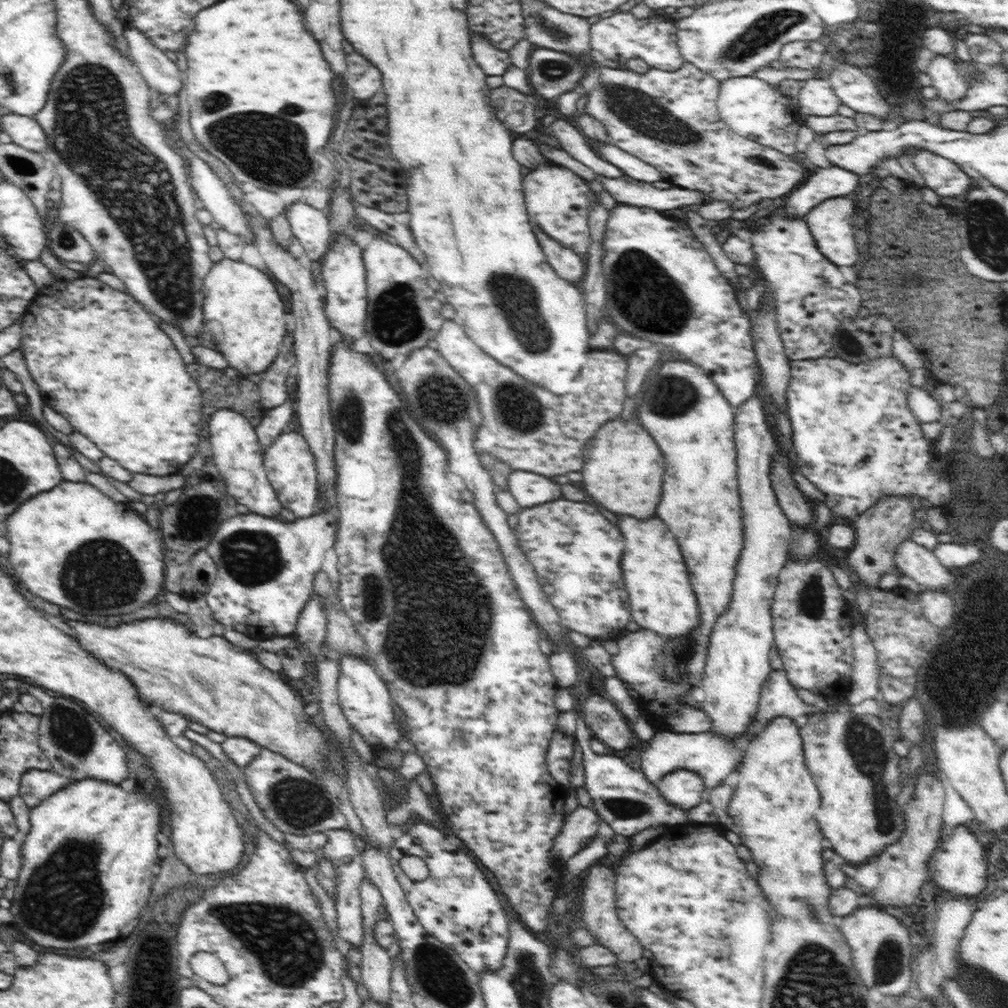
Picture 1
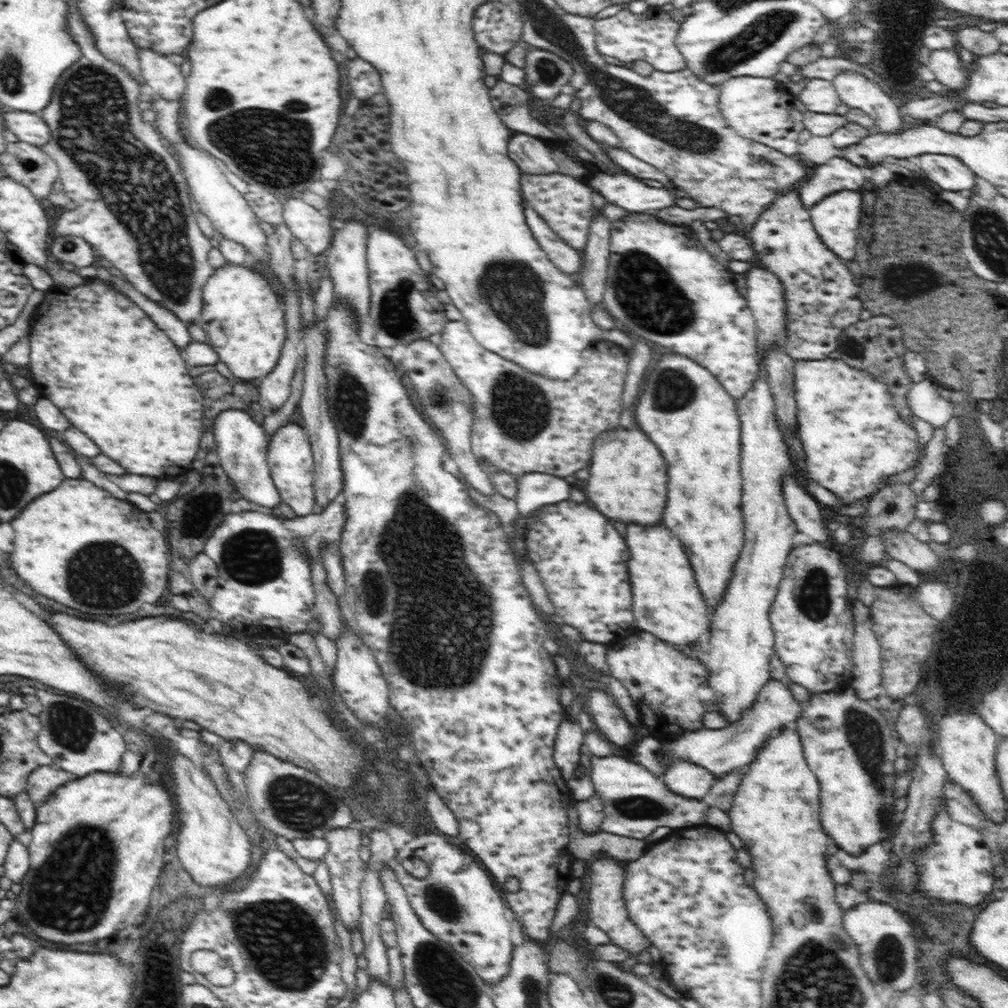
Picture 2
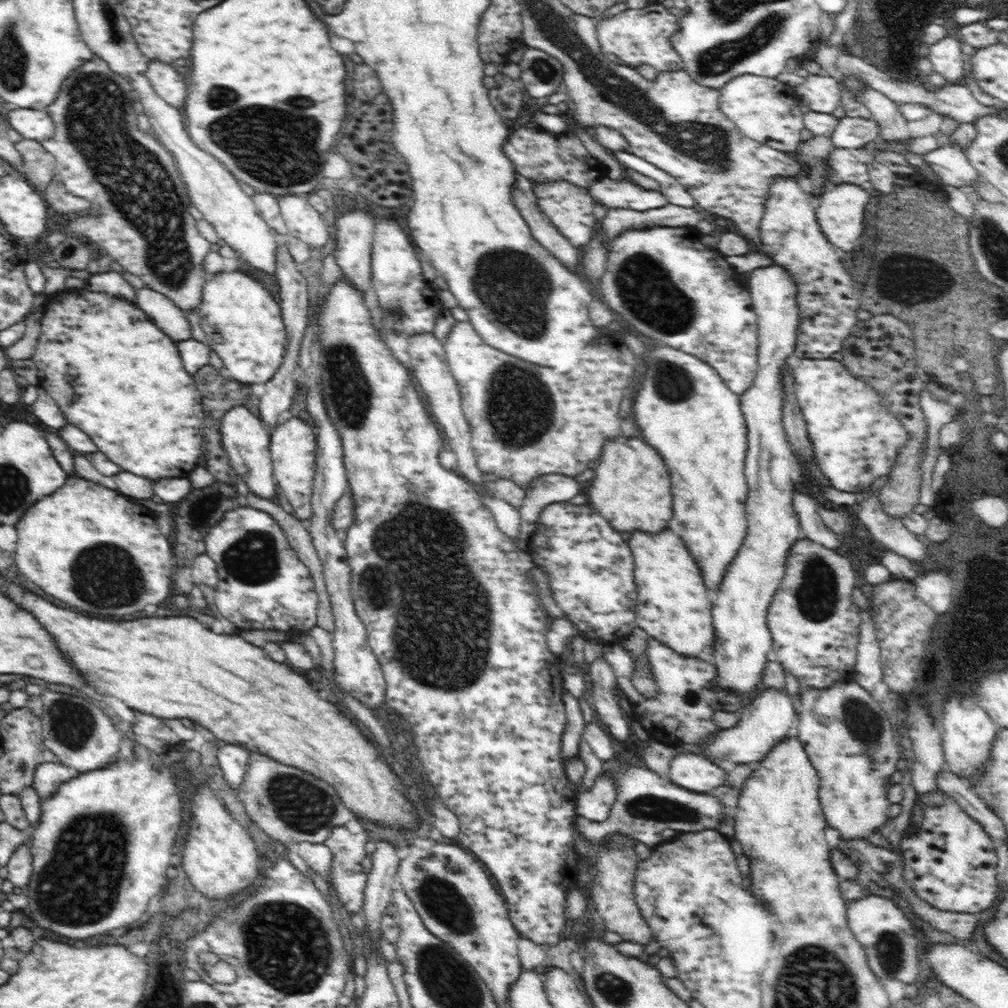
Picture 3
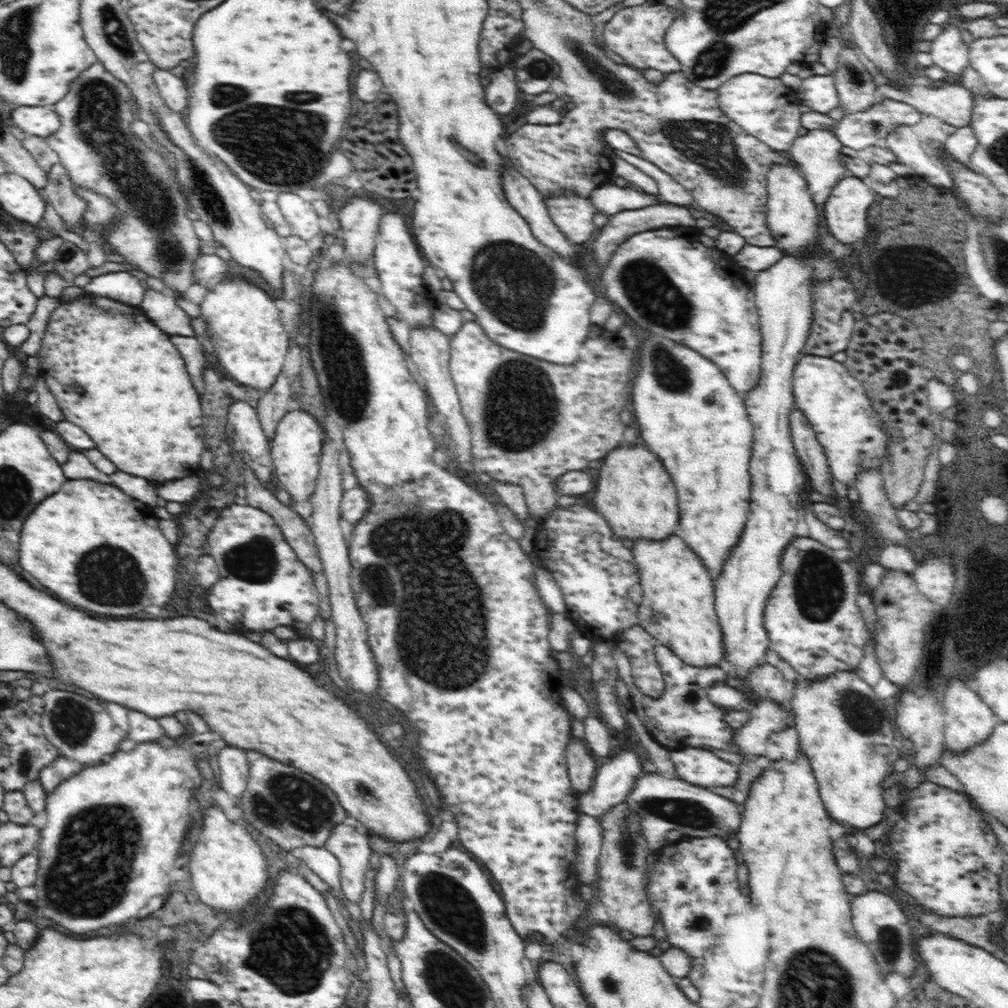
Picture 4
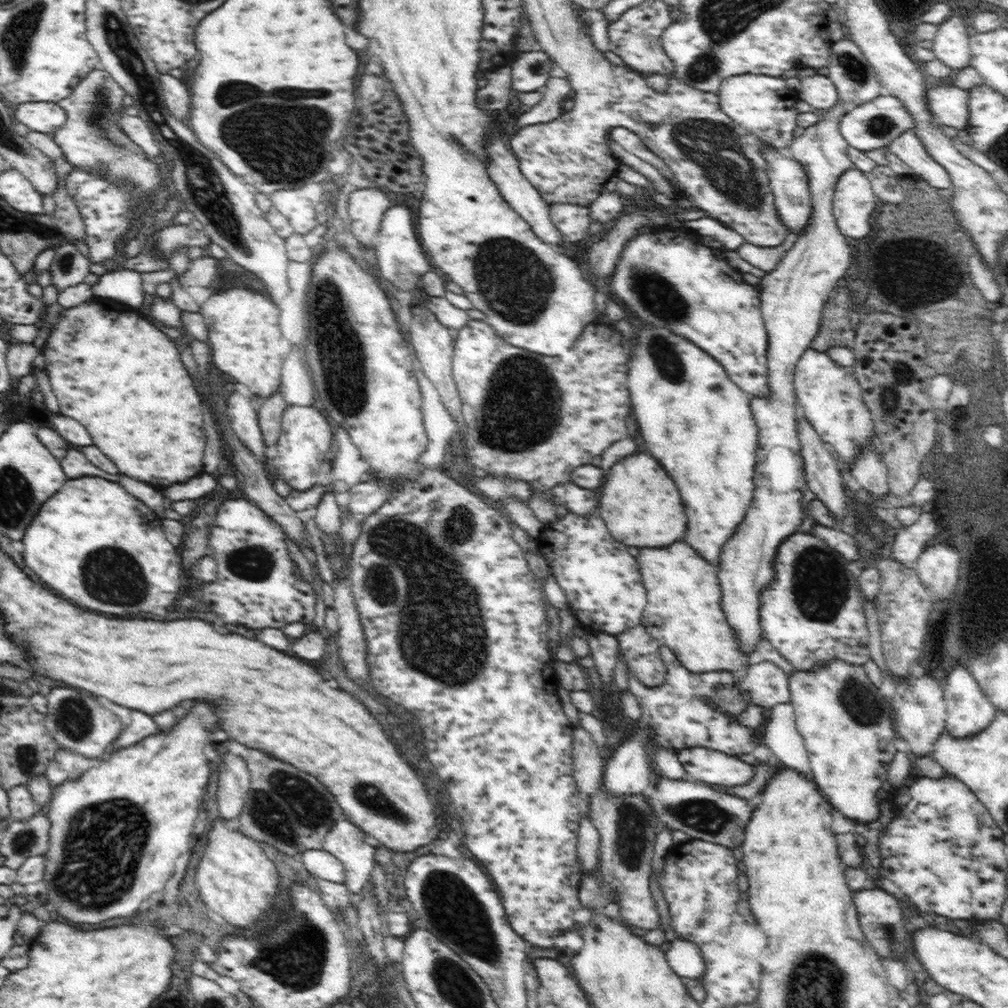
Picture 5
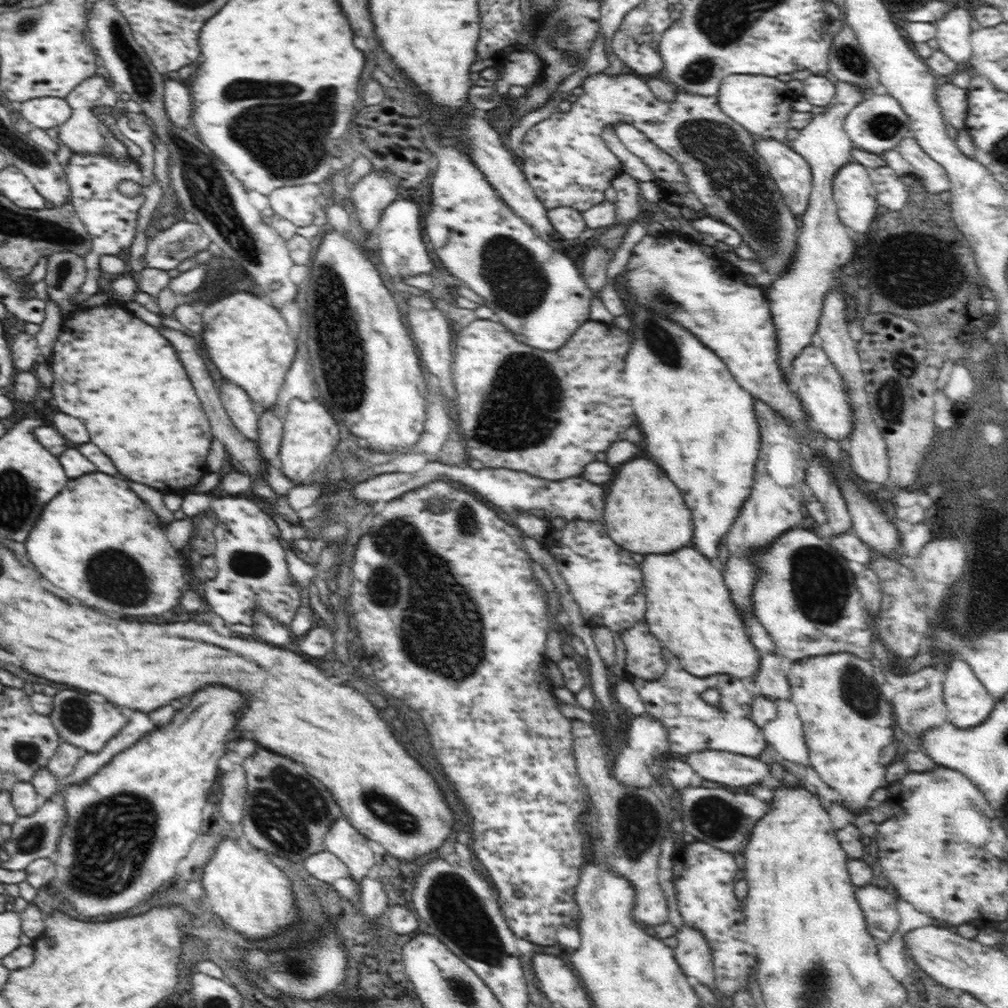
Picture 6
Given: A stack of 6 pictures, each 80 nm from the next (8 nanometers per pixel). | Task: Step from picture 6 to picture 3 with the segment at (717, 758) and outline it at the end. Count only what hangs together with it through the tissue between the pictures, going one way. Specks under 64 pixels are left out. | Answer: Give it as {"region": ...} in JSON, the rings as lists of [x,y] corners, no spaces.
{"region":[[[676,754],[670,761],[670,781],[690,791],[708,793],[726,780],[729,766],[716,765],[706,755]]]}

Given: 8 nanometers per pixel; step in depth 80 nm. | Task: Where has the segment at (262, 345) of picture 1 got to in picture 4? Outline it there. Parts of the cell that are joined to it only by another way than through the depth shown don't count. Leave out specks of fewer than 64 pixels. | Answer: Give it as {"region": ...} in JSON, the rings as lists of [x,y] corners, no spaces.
{"region":[[[230,278],[208,288],[200,312],[199,317],[206,323],[206,334],[214,346],[218,364],[226,374],[238,383],[258,390],[272,388],[283,370],[290,346],[288,336],[278,322],[280,312],[274,298],[244,280]]]}

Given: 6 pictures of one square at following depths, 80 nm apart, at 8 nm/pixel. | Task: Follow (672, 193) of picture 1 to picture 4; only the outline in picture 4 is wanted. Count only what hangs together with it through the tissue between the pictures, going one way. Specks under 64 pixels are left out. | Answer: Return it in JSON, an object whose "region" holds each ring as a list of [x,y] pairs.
{"region":[[[609,181],[598,186],[591,194],[592,205],[596,211],[612,216],[616,212],[630,210],[630,208],[644,208],[646,206],[658,205],[656,196],[642,194],[636,188],[620,188],[612,185]]]}

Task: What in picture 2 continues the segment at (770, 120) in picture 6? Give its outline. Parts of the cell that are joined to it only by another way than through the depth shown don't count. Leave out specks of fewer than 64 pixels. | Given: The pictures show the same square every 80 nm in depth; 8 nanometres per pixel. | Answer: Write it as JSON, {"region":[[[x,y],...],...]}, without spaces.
{"region":[[[742,76],[729,79],[720,86],[719,109],[727,126],[738,135],[756,141],[781,153],[793,155],[799,149],[798,138],[804,130],[803,113],[794,107],[797,98],[786,91],[785,86],[770,77]]]}

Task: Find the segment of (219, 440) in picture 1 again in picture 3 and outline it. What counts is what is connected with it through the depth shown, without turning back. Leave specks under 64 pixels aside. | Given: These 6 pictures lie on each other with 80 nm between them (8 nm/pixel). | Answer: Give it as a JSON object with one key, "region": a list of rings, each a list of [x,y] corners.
{"region":[[[236,405],[220,418],[220,441],[226,451],[232,469],[241,476],[254,495],[274,500],[279,495],[273,475],[272,459],[269,451],[270,431],[263,422],[244,405]]]}

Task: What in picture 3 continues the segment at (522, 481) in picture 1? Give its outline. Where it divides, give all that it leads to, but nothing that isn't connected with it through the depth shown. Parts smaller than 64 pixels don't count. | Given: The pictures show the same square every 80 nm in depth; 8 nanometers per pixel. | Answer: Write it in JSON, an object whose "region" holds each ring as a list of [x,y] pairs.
{"region":[[[546,475],[532,480],[530,488],[524,490],[524,502],[519,508],[523,529],[516,537],[517,546],[521,549],[528,548],[533,534],[532,526],[546,505],[569,501],[580,492],[582,484],[573,476]]]}

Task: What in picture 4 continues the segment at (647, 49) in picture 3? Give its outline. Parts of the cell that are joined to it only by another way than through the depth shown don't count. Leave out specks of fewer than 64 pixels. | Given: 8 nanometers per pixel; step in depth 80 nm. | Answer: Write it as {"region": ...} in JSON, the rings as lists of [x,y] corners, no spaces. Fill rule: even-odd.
{"region":[[[646,1],[642,5],[624,7],[617,11],[606,24],[600,26],[600,38],[605,42],[605,48],[624,58],[627,66],[640,71],[653,69],[664,74],[676,73],[681,71],[680,62],[665,45],[665,34],[671,25],[670,22],[674,20],[678,19],[672,18],[672,14],[668,16],[664,3],[658,2],[658,6],[652,6],[652,2],[648,4]],[[652,26],[662,26],[662,30]]]}

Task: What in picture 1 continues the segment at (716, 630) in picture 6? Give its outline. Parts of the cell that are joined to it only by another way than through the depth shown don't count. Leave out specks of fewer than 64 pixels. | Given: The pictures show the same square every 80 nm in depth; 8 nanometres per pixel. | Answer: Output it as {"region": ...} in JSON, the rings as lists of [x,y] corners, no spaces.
{"region":[[[652,516],[650,522],[624,518],[620,532],[626,542],[624,548],[630,550],[624,554],[621,564],[633,620],[640,625],[640,630],[651,630],[663,639],[690,634],[700,626],[700,610],[680,546],[668,526],[660,517]]]}

